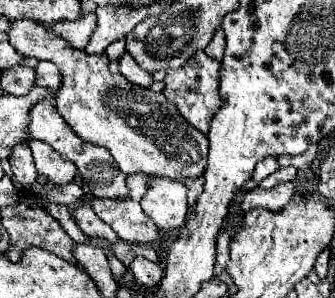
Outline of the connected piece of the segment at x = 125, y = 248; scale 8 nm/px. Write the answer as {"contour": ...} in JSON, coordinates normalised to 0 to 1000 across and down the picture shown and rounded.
{"contour":[[[346,809],[328,822],[328,842],[346,856],[346,869],[358,869],[376,896],[388,889],[388,876],[412,856],[448,869],[448,876],[472,876],[472,856],[460,836],[436,829],[436,822],[400,822],[400,815],[376,815],[376,809]]]}

